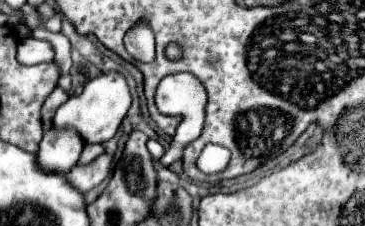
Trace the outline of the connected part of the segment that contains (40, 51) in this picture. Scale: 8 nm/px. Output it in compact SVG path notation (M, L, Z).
M33 37L21 39L17 47L17 59L23 65L37 65L37 63L47 63L55 57L55 51L49 41L37 41Z

